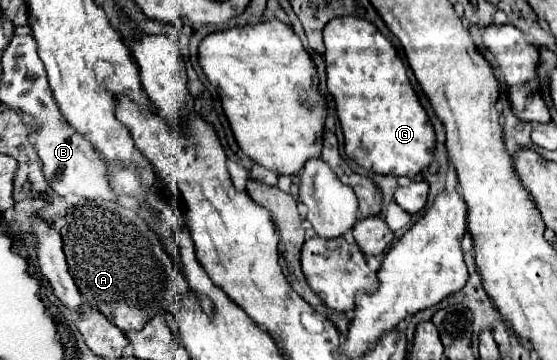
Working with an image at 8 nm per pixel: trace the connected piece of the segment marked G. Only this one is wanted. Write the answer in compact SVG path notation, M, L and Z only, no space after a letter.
M360 17L332 19L324 27L324 43L328 91L334 95L336 101L336 113L344 133L346 155L358 165L382 175L404 175L412 179L414 175L422 173L434 159L436 137L434 129L428 123L428 115L406 77L406 67L398 57L396 47L370 21Z

